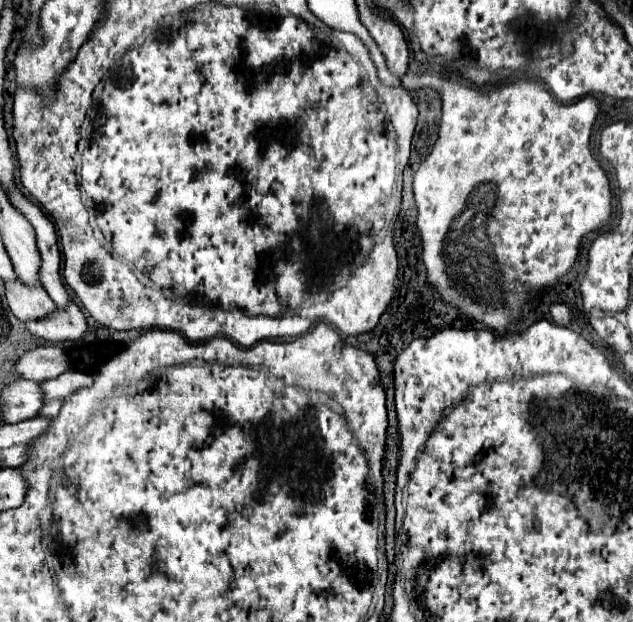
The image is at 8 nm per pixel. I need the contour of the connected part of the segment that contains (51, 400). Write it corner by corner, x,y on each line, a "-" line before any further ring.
74,370
64,372
58,378
40,382
40,390
44,394
44,406
40,408
38,416
46,416
46,418
56,416
56,412
60,412
64,396
68,396
68,394
76,392
76,388
84,388
88,384
92,384
92,376
84,374
84,372
74,372

